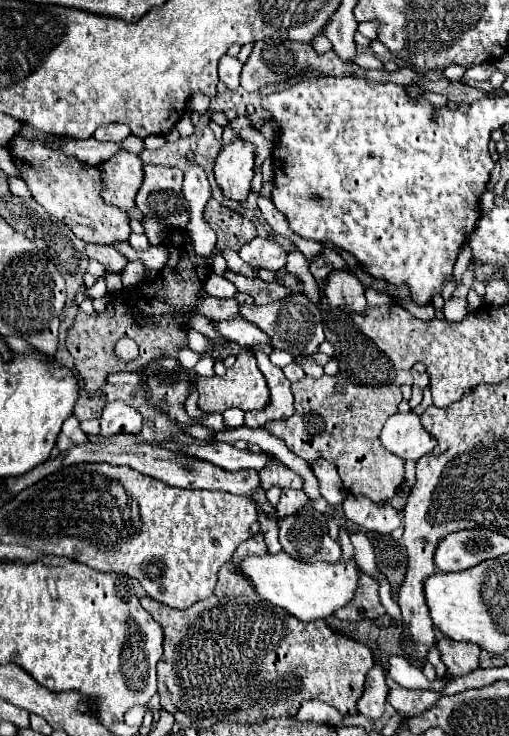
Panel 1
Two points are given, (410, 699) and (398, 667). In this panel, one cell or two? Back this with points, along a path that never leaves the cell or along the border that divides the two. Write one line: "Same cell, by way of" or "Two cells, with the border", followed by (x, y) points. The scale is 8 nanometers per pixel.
Two cells, with the border (389, 679), (393, 679), (397, 684), (399, 684), (399, 686), (402, 686), (403, 688), (434, 690), (434, 692), (440, 693)

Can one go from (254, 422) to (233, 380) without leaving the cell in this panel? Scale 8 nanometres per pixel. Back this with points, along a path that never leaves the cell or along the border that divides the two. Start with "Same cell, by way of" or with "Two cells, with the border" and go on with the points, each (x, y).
Two cells, with the border (244, 413), (262, 410), (270, 400), (267, 381), (257, 366), (253, 350)

